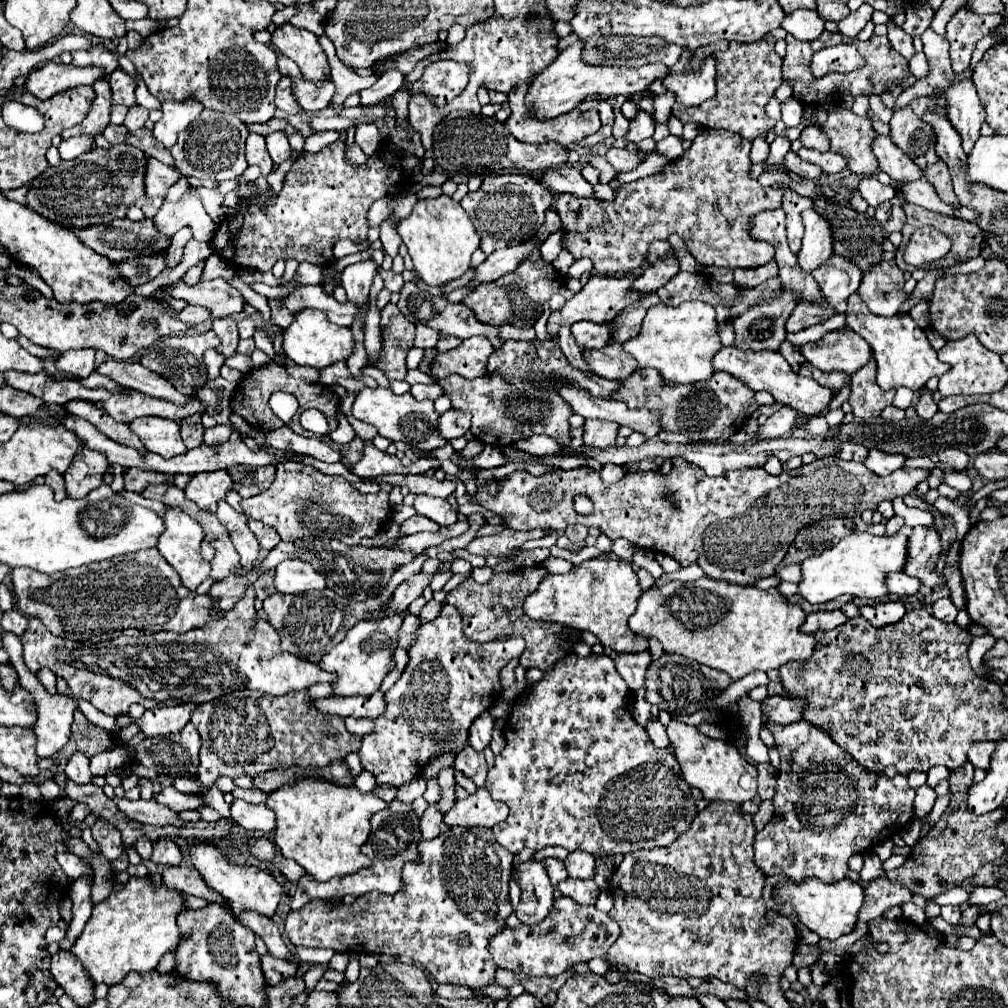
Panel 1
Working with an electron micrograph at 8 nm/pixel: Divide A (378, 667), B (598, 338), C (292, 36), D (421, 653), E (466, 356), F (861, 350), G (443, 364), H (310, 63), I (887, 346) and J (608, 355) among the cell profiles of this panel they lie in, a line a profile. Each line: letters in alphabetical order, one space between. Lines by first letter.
A
B
C H
D
E G
F
I
J

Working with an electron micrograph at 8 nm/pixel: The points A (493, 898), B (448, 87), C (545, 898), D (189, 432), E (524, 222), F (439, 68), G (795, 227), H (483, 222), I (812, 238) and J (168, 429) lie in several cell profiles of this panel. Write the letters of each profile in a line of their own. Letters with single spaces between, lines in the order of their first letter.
A
B F
C
D
E H
G
I
J

